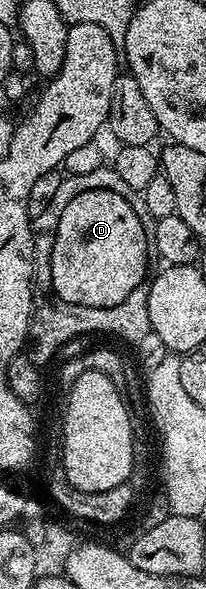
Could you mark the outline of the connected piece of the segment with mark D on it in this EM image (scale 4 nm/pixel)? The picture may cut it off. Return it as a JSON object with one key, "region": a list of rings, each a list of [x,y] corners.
{"region":[[[98,190],[80,193],[78,197],[74,197],[62,212],[62,219],[58,221],[56,234],[51,243],[51,290],[56,292],[62,301],[68,301],[74,306],[118,305],[145,282],[144,274],[147,273],[150,264],[146,233],[143,232],[142,223],[134,209],[118,193]]]}

